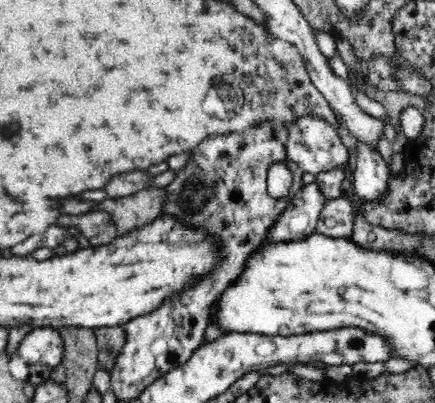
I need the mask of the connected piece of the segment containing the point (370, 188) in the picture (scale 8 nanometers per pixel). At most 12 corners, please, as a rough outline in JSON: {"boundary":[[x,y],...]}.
{"boundary":[[355,140],[353,188],[361,200],[381,198],[391,168],[379,146]]}

